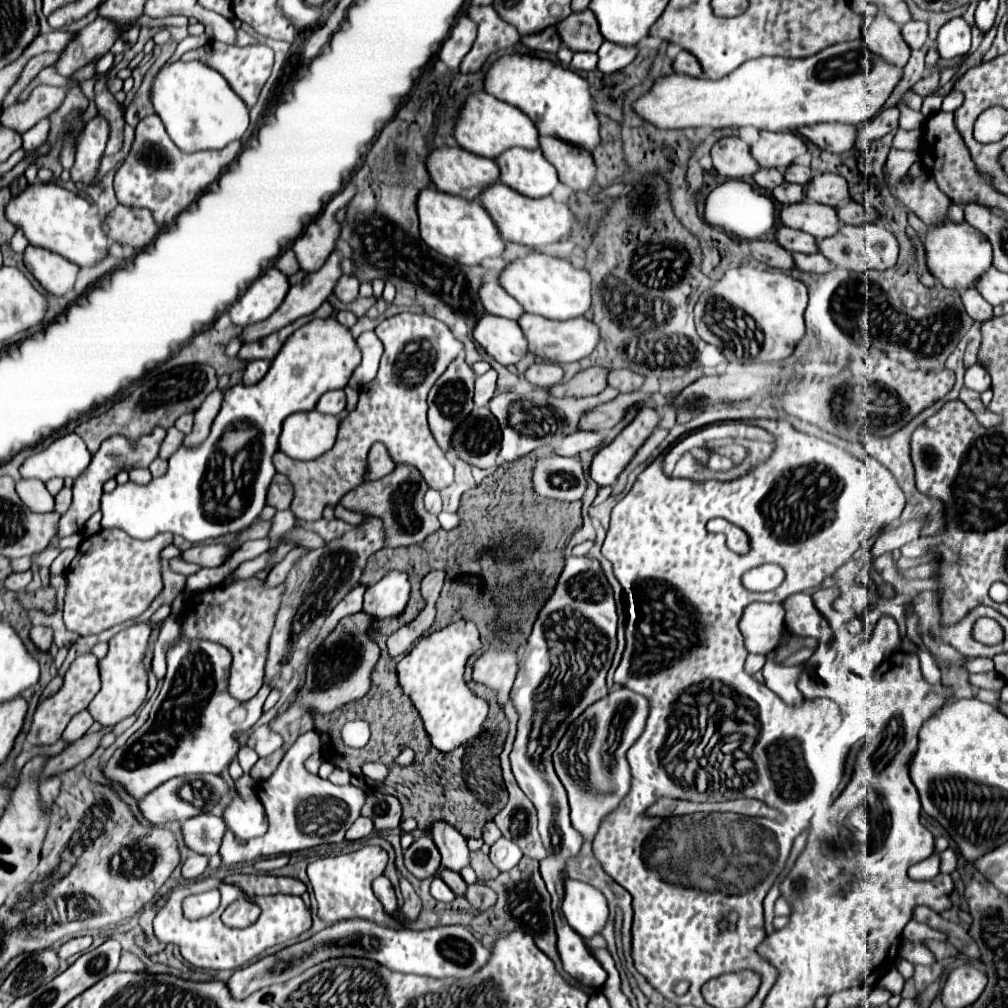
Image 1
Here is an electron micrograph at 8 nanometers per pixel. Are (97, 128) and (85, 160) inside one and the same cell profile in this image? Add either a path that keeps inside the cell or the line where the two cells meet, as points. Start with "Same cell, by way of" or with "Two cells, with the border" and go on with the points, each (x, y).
Same cell, by way of (84, 140)

